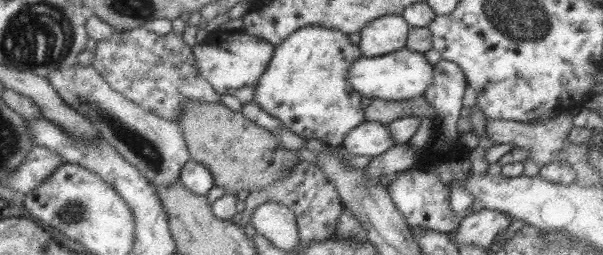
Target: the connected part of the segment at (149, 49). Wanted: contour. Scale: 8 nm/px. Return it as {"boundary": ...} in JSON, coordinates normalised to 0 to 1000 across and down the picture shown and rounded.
{"boundary":[[[226,106],[214,122],[184,125],[184,137],[177,149],[159,161],[158,192],[153,208],[154,224],[148,251],[194,369],[211,384],[211,392],[219,392],[227,416],[242,435],[250,435],[260,455],[287,475],[292,471],[292,455],[307,396],[355,404],[365,380],[332,294],[317,184],[303,165],[300,137],[282,122],[272,141],[260,141],[257,125],[247,125],[247,118],[234,106]]]}

